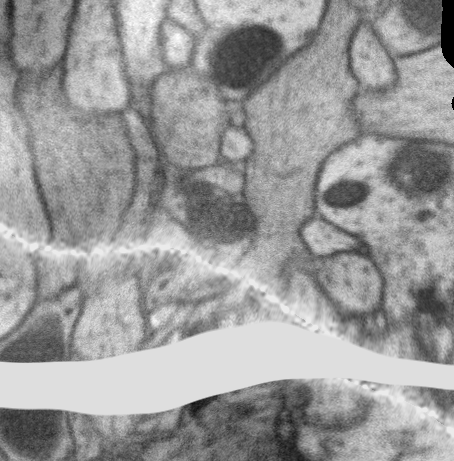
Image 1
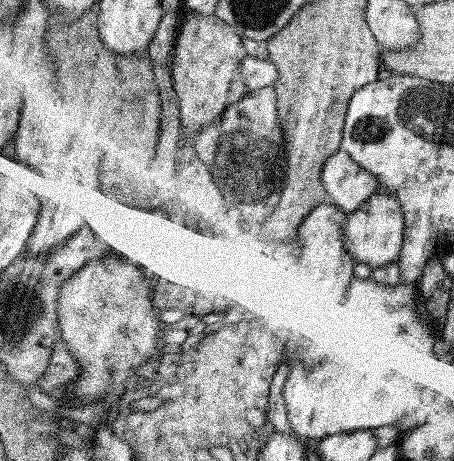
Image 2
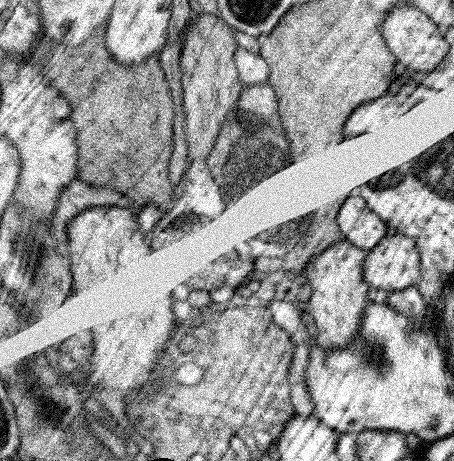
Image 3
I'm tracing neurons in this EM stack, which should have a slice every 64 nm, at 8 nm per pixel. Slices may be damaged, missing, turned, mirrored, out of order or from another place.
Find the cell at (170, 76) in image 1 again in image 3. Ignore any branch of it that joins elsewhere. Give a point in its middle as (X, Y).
(209, 74)

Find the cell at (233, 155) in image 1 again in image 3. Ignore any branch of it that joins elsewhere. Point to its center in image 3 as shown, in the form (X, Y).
(250, 68)

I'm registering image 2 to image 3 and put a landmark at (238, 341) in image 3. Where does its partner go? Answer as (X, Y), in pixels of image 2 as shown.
(227, 357)

